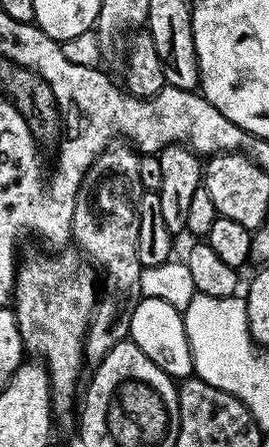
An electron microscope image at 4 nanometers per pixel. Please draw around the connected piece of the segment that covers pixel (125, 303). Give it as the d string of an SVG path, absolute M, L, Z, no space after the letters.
M110 145L90 165L79 185L71 239L76 250L100 274L101 271L105 274L105 283L103 279L85 334L85 361L89 365L101 363L107 352L115 349L115 345L129 339L131 313L143 297L140 291L142 265L139 261L137 212L143 194L139 181L140 160L141 155L132 146Z

